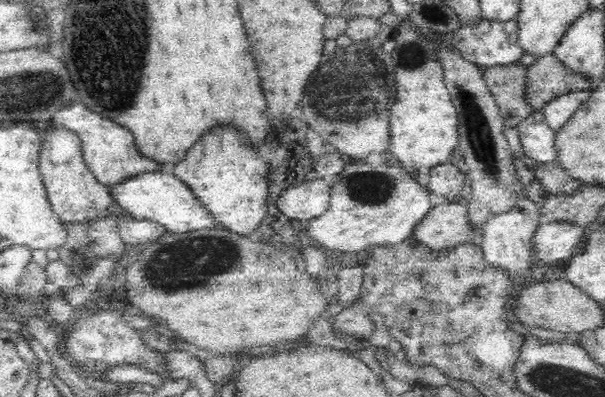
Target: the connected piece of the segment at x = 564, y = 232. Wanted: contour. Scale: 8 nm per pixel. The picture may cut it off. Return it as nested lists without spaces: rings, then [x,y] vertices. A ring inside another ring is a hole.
[[[544,221],[539,224],[539,232],[535,236],[535,263],[543,260],[550,266],[563,258],[573,257],[575,250],[583,244],[585,226],[585,223],[571,221]]]

